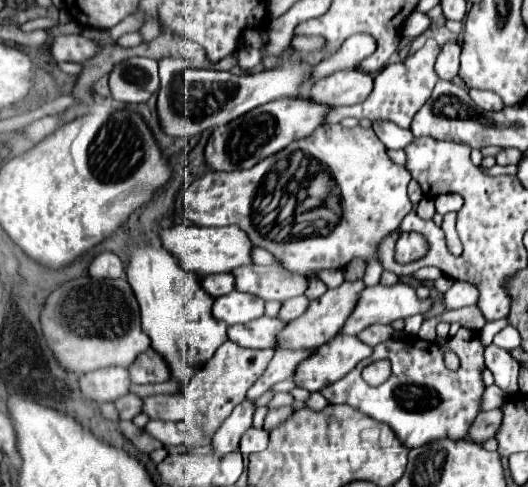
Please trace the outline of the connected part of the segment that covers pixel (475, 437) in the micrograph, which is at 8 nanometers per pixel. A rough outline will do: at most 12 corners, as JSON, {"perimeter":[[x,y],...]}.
{"perimeter":[[499,410],[479,412],[467,438],[485,442],[499,430]]}

